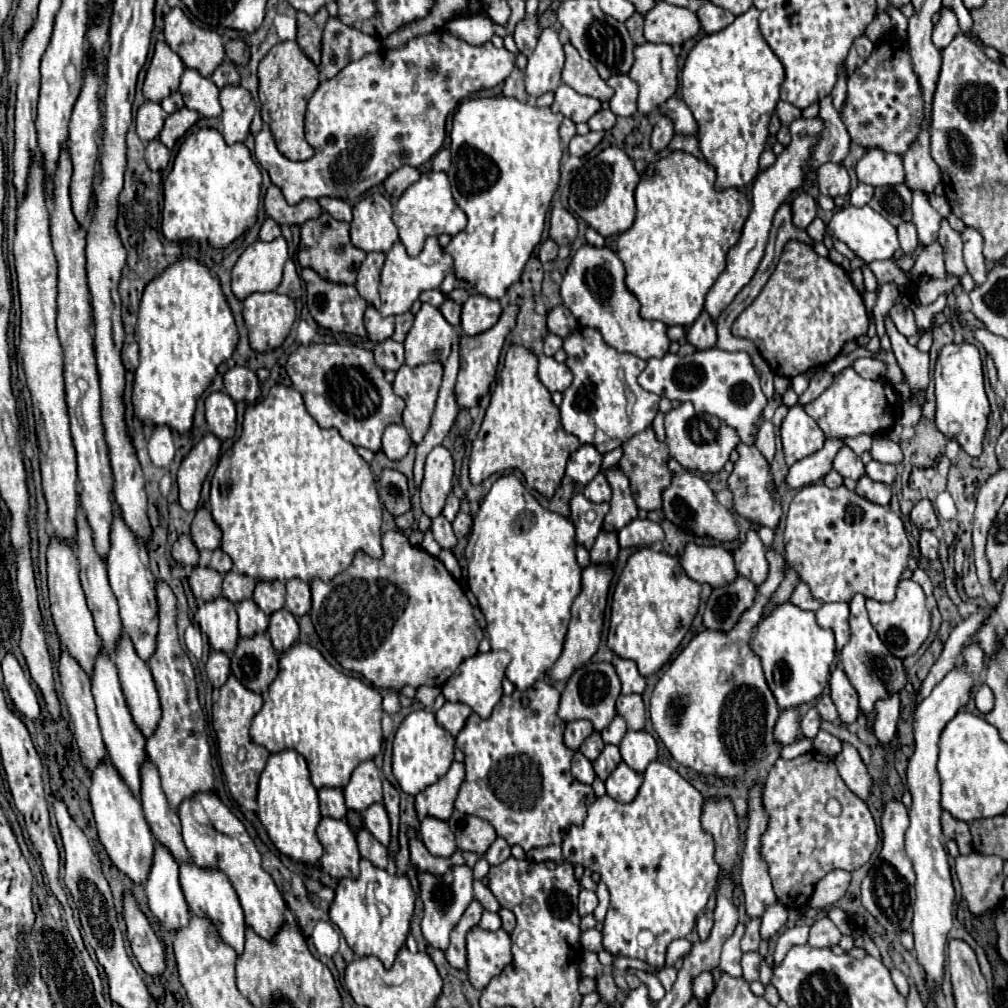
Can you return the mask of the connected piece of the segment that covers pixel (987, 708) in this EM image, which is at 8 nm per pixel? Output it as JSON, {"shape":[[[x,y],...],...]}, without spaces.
{"shape":[[[982,685],[974,697],[976,707],[980,713],[990,713],[994,707],[994,699],[992,699],[992,691],[988,691],[988,685]]]}

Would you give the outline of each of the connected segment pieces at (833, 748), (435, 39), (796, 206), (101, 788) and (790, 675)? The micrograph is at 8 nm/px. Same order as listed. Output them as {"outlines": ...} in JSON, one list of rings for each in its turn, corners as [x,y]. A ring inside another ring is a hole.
{"outlines":[[[[820,731],[814,737],[814,751],[822,753],[822,755],[838,755],[842,751],[842,741],[826,731]]],[[[440,29],[440,31],[436,31],[436,33],[420,35],[420,37],[416,37],[416,39],[410,39],[406,45],[396,47],[396,49],[384,49],[384,51],[368,53],[368,55],[364,55],[364,57],[358,59],[358,61],[350,61],[350,63],[348,63],[338,75],[334,75],[332,79],[324,79],[324,81],[320,83],[320,87],[314,91],[314,95],[310,97],[308,109],[306,109],[306,119],[308,119],[308,143],[314,147],[314,157],[312,157],[312,159],[308,159],[308,161],[298,161],[298,163],[288,161],[282,153],[278,153],[276,143],[274,143],[272,133],[270,133],[268,127],[264,127],[264,129],[256,135],[256,149],[254,149],[254,155],[256,155],[256,159],[260,161],[260,165],[268,171],[272,183],[282,189],[282,193],[284,193],[284,197],[286,197],[286,201],[288,201],[290,205],[296,205],[296,203],[300,203],[300,201],[306,199],[306,197],[308,197],[308,199],[336,197],[336,199],[350,199],[350,201],[356,201],[356,199],[360,199],[368,189],[380,185],[392,171],[400,169],[402,165],[420,167],[422,163],[430,161],[430,159],[440,151],[440,147],[444,145],[444,137],[446,137],[446,129],[444,129],[446,117],[454,111],[454,107],[458,107],[458,103],[460,103],[464,97],[468,97],[470,93],[480,91],[480,89],[496,87],[500,81],[504,81],[504,79],[510,75],[510,71],[514,69],[514,61],[516,61],[516,55],[514,55],[514,53],[510,53],[510,51],[506,51],[506,49],[496,49],[490,41],[484,43],[484,45],[480,45],[480,47],[468,45],[466,41],[462,41],[462,39],[454,37],[452,33],[448,33],[446,29]],[[340,123],[344,123],[346,129],[340,129]]],[[[798,193],[792,199],[792,219],[794,219],[794,225],[798,225],[800,229],[806,229],[814,221],[816,209],[818,209],[818,205],[812,199],[812,195]]],[[[110,759],[100,761],[100,765],[92,771],[92,785],[90,785],[90,805],[96,819],[100,843],[108,851],[112,863],[128,875],[134,883],[144,883],[148,877],[148,867],[152,863],[152,851],[154,851],[154,837],[150,833],[150,827],[144,819],[140,801],[132,795],[116,767],[110,763]]],[[[782,603],[760,621],[750,647],[762,663],[764,679],[780,709],[814,701],[824,691],[830,677],[830,665],[836,657],[832,631],[822,629],[812,611],[804,611],[792,603]]]]}

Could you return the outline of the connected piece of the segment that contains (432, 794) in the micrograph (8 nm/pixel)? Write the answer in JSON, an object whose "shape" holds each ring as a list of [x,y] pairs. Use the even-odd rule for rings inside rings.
{"shape":[[[454,761],[450,771],[438,783],[416,795],[414,807],[418,819],[422,821],[424,817],[434,817],[440,821],[448,821],[454,811],[454,799],[458,795],[462,781],[464,781],[464,765]]]}

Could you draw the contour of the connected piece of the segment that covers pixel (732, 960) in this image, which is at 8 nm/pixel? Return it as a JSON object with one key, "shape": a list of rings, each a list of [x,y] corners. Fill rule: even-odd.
{"shape":[[[740,923],[740,925],[736,925],[734,935],[724,943],[720,963],[718,963],[718,967],[732,977],[742,977],[742,967],[740,967],[740,959],[742,959],[740,939],[742,939],[742,935],[744,935],[744,925]]]}

